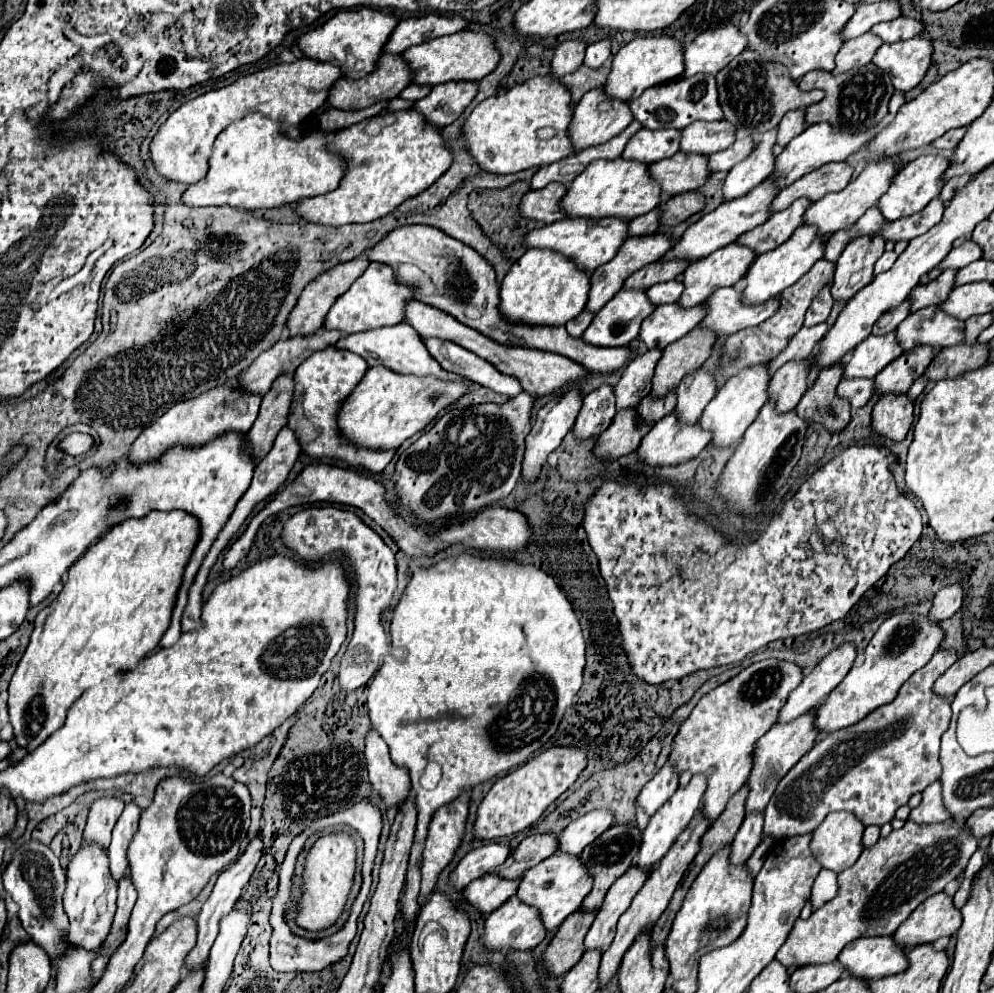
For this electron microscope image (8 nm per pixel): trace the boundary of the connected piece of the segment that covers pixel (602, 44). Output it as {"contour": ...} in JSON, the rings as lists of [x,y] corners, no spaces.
{"contour":[[[603,39],[603,41],[597,41],[597,43],[591,43],[587,47],[587,53],[585,53],[585,65],[587,67],[601,67],[607,59],[611,57],[611,41],[609,39]]]}

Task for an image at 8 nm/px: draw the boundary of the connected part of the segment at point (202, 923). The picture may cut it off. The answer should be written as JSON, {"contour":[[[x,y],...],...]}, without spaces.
{"contour":[[[259,831],[259,833],[249,841],[249,845],[247,845],[247,849],[243,851],[243,855],[241,855],[235,863],[231,863],[225,871],[219,873],[219,879],[217,879],[217,883],[215,883],[215,887],[213,887],[213,893],[211,893],[211,897],[205,901],[205,905],[203,905],[199,917],[197,917],[199,933],[197,933],[197,943],[195,943],[195,947],[191,949],[191,953],[189,953],[187,959],[185,959],[185,969],[187,969],[187,971],[199,969],[199,967],[203,965],[203,961],[207,959],[209,949],[211,949],[217,933],[219,933],[219,919],[221,919],[223,915],[227,915],[227,913],[233,909],[235,901],[241,897],[241,891],[243,891],[245,885],[249,883],[249,879],[251,879],[251,875],[253,875],[253,871],[255,871],[255,867],[257,867],[257,863],[259,863],[259,859],[261,859],[261,853],[263,853],[263,841],[261,841],[261,831]]]}

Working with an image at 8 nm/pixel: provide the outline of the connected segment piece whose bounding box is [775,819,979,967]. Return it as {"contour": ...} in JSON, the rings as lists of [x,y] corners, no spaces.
{"contour":[[[963,819],[929,825],[907,821],[899,831],[891,831],[887,837],[879,837],[873,847],[863,849],[857,863],[837,875],[839,893],[807,921],[795,921],[775,959],[785,967],[831,963],[847,943],[859,937],[893,935],[917,905],[943,891],[967,867],[977,845],[973,835],[963,835]]]}

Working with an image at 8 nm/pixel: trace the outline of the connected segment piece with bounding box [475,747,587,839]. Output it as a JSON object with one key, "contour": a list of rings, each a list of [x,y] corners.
{"contour":[[[553,747],[545,749],[537,757],[531,757],[527,763],[519,765],[515,771],[499,777],[491,791],[485,795],[477,811],[475,833],[481,839],[499,839],[511,837],[527,827],[531,827],[543,811],[565,793],[587,767],[587,749],[585,747]]]}

